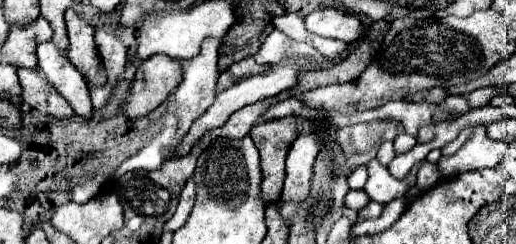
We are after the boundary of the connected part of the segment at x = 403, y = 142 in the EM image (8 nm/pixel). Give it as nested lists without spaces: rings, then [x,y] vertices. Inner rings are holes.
[[[403,132],[403,134],[399,134],[399,136],[395,138],[393,144],[395,144],[395,152],[401,154],[401,152],[405,152],[407,148],[413,148],[413,146],[417,144],[417,138],[411,136],[411,134],[407,134],[407,132]]]

